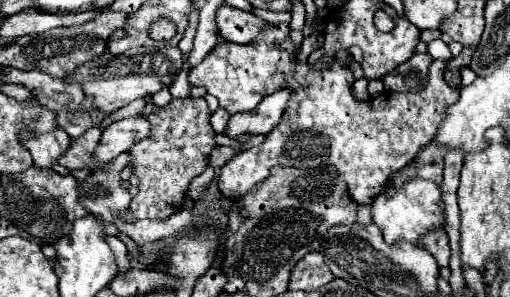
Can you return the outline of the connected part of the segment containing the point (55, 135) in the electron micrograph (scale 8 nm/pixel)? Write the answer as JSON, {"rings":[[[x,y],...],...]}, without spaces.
{"rings":[[[55,128],[41,136],[33,136],[27,130],[21,130],[19,138],[25,144],[25,148],[29,148],[33,164],[41,170],[51,170],[53,164],[57,164],[59,156],[63,156],[71,146],[69,136],[61,128]]]}

